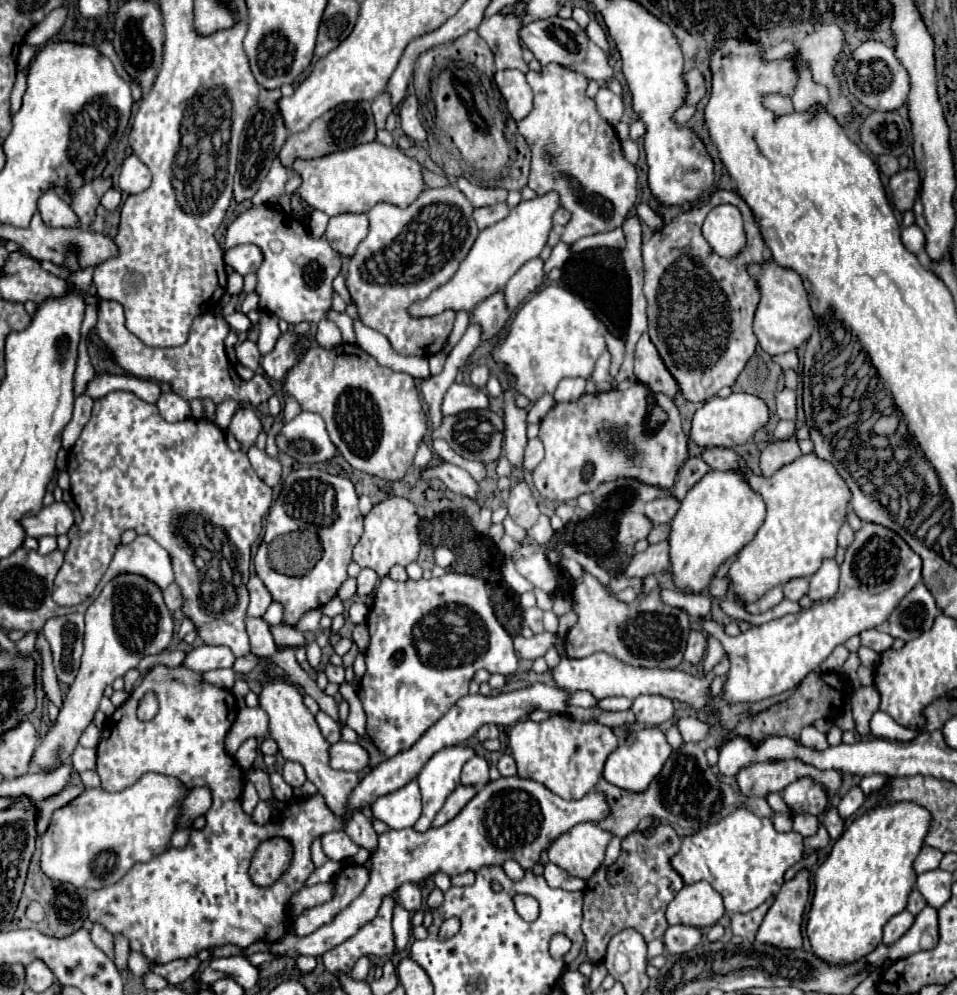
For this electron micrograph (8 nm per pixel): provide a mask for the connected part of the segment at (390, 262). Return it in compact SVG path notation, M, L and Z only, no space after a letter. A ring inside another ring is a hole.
M448 186L424 190L408 208L382 202L366 214L370 222L368 236L350 258L346 286L360 320L368 328L382 332L402 356L430 358L444 348L452 332L454 310L446 310L432 318L414 318L408 314L408 306L428 298L454 276L478 236L472 210L468 198L464 198L456 186Z

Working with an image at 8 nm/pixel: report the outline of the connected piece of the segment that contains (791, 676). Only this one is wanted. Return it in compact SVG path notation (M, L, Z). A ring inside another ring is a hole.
M864 522L856 532L856 540L846 550L846 560L840 566L840 592L834 598L814 602L808 610L800 610L792 626L788 614L768 624L752 626L734 638L724 634L720 642L728 654L730 670L724 680L722 698L728 704L744 704L792 690L806 674L820 670L820 664L830 656L834 646L886 622L898 602L922 580L920 570L920 556L896 532Z

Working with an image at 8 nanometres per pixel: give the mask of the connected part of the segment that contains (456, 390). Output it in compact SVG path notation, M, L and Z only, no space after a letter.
M452 384L442 402L442 414L458 414L464 410L488 408L488 396L482 388L468 384Z

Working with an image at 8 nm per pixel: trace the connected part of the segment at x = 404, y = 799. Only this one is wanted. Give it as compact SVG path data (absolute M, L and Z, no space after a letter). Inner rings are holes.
M412 780L410 784L406 784L404 788L392 794L380 796L372 804L372 816L376 820L386 822L394 830L414 826L416 820L420 818L420 812L422 812L422 802L420 802L420 788L416 780Z

